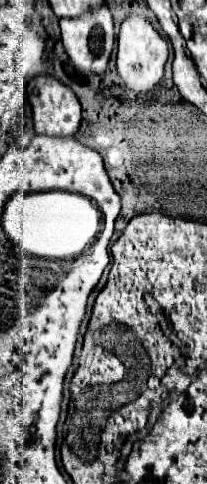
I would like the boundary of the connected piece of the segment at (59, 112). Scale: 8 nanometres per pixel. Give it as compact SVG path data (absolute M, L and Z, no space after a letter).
M39 74L27 82L33 106L35 132L49 136L75 136L81 122L81 104L75 92L55 76Z

